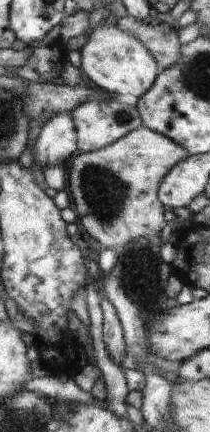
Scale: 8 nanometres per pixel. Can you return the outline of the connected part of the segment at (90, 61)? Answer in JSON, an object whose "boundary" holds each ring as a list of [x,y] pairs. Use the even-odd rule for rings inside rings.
{"boundary":[[[99,24],[87,38],[87,43],[80,50],[82,72],[87,74],[97,88],[103,92],[133,94],[143,97],[155,84],[159,74],[155,57],[135,35],[122,29],[117,24]]]}

